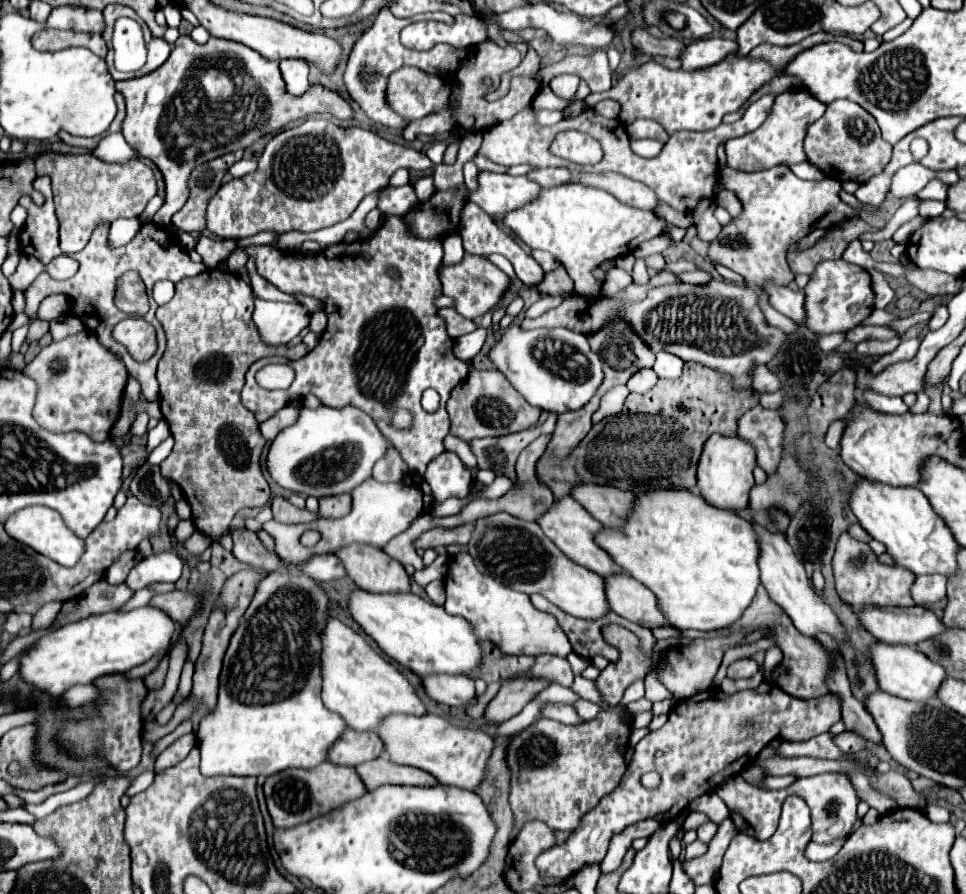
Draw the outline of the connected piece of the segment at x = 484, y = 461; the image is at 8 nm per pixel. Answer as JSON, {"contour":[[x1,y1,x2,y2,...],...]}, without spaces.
{"contour":[[550,414,548,420,540,426,498,438,478,438,470,442,470,448,478,458,478,468,494,470,496,476,506,476,512,480,512,484,516,484,518,476,514,466,518,454,540,434,552,434,554,426,556,426,556,414]]}

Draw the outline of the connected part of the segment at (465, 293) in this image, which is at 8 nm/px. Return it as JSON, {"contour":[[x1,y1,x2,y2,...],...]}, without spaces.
{"contour":[[466,254,460,264,442,266,438,276,442,282,442,294,450,296,454,300,454,310,470,320,486,314,486,312,492,312,496,308,496,304,502,302,504,294,510,288,510,278,500,268,490,264,484,256]]}

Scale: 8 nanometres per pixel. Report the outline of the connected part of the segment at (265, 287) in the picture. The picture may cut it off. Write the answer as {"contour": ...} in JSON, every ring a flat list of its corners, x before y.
{"contour":[[248,260,246,268,248,268,248,272,250,272,250,284,252,284,252,290,254,290,254,294,256,294,256,296,260,296,260,298,264,298,264,300,282,300,282,302,294,302,294,298,292,298,290,294,280,292,276,286,268,284,268,282,266,282,262,276,258,276,258,274,254,272,254,264,252,264,252,260]]}

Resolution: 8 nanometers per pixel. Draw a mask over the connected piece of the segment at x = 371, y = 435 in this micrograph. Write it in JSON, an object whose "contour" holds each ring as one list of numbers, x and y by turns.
{"contour":[[320,406,316,410,302,408,296,424,284,428,272,442,268,452,268,470,282,488,304,496,330,496,352,492,370,478,374,464,386,456,390,444,368,418,368,414,346,406,342,410]]}

